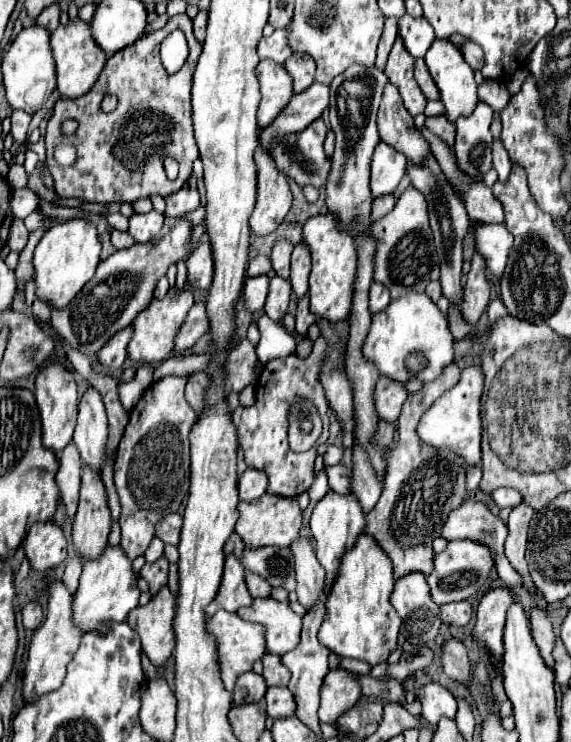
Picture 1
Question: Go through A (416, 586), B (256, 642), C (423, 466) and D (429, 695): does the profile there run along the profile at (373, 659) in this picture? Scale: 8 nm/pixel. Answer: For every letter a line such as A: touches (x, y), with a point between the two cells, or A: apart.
A: touches (394, 608)
B: apart
C: touches (383, 552)
D: apart

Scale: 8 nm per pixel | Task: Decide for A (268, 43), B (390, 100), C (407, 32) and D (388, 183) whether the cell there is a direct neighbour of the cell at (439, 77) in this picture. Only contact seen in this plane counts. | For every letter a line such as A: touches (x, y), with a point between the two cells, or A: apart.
A: apart
B: apart
C: touches (429, 47)
D: apart

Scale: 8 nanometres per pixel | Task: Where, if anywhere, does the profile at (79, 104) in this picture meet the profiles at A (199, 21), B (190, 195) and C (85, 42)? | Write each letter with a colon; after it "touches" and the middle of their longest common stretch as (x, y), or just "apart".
A: touches (193, 33)
B: touches (175, 191)
C: touches (93, 83)

